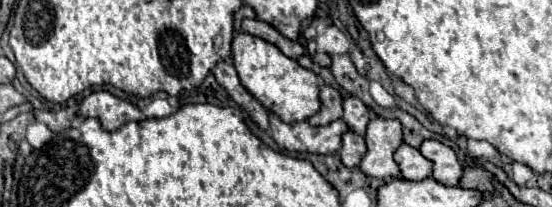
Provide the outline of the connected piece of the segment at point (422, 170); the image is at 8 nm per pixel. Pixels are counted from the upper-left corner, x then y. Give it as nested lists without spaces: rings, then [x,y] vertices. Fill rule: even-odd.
[[[403,143],[393,157],[399,165],[401,177],[407,181],[421,181],[431,175],[431,161],[427,161],[415,147],[409,147],[407,143]]]

